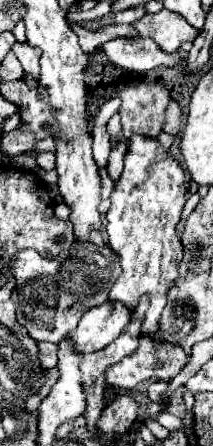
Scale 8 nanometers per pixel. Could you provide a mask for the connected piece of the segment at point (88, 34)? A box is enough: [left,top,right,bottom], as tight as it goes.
[69,24,135,54]

